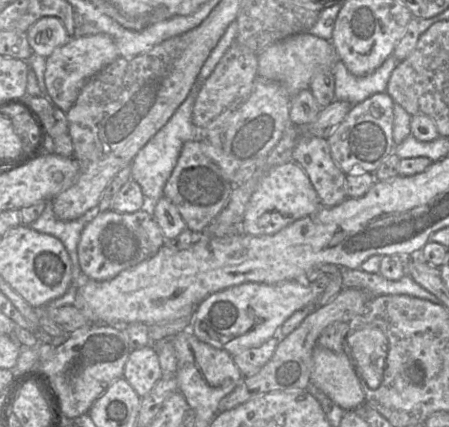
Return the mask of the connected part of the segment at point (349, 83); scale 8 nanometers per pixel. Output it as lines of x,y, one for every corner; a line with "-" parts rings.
391,55
373,73
357,77
338,61
332,68
335,100
355,105
374,94
386,92
389,78
398,63
396,57

